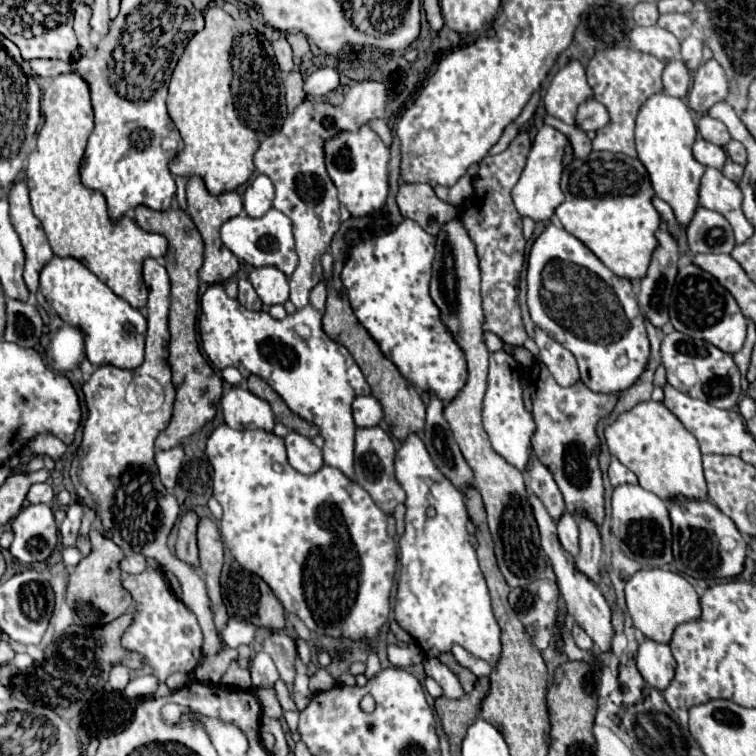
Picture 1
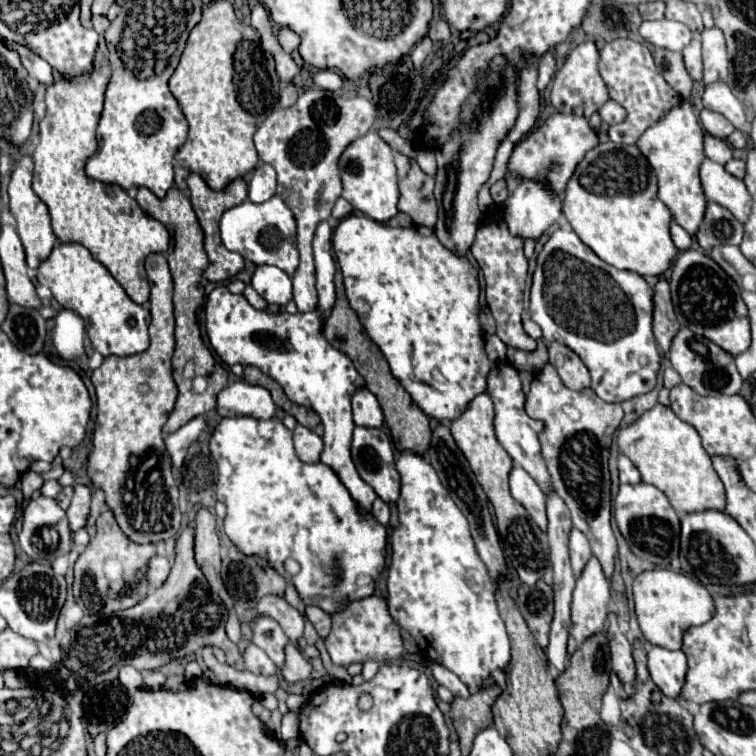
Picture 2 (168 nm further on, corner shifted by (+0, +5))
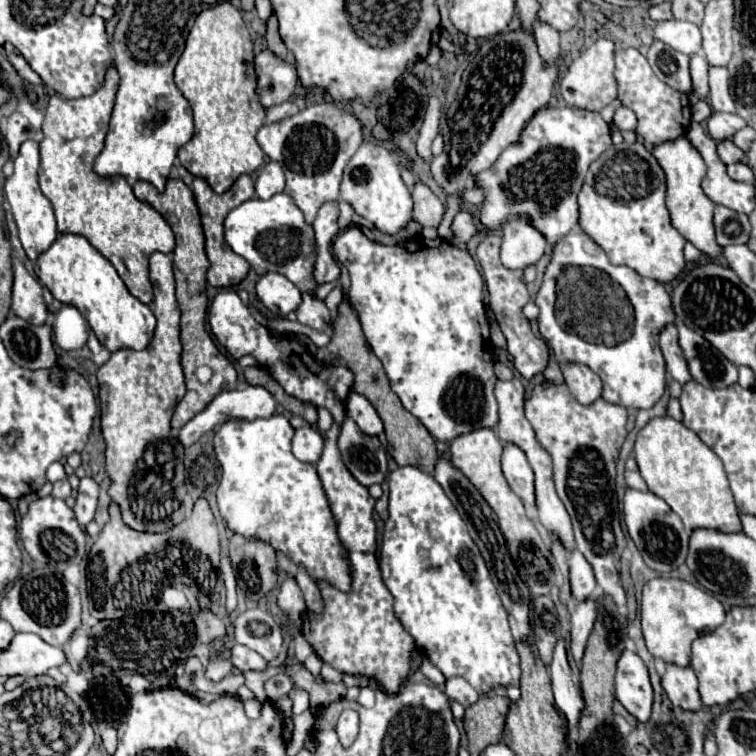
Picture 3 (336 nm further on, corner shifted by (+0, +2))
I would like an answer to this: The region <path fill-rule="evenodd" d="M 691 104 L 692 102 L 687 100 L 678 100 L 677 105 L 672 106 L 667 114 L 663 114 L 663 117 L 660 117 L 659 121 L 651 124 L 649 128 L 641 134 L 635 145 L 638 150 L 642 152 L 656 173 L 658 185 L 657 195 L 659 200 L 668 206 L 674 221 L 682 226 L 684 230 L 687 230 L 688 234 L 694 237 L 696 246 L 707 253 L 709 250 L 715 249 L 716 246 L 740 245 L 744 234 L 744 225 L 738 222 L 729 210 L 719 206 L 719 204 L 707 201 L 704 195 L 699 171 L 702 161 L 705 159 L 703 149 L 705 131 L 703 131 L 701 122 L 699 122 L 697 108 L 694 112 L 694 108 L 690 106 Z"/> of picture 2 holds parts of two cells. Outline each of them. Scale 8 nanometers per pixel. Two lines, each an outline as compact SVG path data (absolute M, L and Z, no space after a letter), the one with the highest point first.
M680 99L659 121L651 124L641 134L636 146L648 160L657 176L658 198L670 209L672 218L682 226L688 234L695 237L698 227L704 219L707 198L704 195L699 171L705 159L703 139L705 131L697 108L690 106L692 102Z
M707 201L704 219L698 227L694 242L707 253L716 246L740 245L743 234L744 225L729 210Z

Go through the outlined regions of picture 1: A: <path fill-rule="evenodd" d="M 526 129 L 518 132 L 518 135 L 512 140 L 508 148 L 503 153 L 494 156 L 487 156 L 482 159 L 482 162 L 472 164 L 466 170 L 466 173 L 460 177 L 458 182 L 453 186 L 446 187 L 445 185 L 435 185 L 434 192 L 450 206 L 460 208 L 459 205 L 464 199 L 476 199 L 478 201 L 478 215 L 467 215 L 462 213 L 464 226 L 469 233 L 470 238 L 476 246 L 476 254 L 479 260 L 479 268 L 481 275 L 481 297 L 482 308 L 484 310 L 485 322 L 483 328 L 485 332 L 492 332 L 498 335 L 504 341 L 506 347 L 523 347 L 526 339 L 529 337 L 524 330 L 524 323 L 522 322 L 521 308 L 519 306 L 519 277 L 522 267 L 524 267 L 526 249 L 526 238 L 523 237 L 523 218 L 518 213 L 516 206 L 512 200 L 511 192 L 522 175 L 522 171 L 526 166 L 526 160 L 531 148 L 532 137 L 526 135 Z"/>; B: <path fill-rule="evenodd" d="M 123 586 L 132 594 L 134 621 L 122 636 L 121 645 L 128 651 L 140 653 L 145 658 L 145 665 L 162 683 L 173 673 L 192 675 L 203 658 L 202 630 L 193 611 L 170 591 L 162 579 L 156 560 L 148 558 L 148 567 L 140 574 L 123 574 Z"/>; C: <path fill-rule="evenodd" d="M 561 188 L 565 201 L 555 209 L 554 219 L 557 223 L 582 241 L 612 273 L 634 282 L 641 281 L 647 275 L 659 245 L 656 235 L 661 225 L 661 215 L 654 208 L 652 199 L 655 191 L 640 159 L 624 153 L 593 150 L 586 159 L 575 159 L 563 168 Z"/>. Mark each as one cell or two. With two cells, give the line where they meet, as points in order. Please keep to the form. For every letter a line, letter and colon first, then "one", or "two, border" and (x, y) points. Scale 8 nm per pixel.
A: two, border (479, 163), (478, 173), (471, 183), (473, 196)
B: one
C: one

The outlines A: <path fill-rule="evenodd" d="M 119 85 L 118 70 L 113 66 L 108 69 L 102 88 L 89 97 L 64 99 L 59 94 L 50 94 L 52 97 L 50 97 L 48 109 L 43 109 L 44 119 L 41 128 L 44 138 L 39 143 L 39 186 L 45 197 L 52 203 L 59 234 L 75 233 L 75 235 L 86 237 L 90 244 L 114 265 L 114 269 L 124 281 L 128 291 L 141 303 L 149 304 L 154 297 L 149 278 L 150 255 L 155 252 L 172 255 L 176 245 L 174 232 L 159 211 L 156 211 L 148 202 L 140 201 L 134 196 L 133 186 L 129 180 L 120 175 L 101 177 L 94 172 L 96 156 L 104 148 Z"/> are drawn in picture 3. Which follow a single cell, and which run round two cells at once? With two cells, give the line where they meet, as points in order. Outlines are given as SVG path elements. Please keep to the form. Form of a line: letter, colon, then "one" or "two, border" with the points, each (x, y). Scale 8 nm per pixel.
A: one

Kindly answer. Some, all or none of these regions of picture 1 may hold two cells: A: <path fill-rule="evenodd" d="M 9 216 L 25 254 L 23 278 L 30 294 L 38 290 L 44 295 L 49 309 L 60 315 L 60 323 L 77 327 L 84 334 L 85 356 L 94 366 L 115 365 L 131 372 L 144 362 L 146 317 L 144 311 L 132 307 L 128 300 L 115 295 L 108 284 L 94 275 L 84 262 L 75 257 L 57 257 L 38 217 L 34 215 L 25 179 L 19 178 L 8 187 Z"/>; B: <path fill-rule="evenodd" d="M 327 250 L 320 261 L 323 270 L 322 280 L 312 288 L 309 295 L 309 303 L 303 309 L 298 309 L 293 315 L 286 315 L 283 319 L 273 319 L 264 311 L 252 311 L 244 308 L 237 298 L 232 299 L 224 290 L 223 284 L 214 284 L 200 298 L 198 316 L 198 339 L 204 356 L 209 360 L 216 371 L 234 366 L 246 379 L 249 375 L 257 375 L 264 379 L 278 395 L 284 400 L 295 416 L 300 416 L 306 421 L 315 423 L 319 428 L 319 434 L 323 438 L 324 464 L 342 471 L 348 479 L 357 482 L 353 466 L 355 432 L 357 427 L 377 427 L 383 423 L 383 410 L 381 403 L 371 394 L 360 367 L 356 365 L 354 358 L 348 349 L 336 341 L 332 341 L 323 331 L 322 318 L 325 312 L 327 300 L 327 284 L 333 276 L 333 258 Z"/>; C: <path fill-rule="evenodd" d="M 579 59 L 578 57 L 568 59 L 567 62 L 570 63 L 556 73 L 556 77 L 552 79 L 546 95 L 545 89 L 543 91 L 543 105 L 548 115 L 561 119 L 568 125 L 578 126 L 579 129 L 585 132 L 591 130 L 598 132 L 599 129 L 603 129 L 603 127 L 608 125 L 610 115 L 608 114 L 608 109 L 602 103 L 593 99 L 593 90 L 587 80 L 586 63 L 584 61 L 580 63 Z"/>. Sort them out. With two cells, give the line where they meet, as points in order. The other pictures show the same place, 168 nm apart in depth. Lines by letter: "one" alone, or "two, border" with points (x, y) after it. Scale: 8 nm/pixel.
A: two, border (54, 257), (39, 271), (39, 289)
B: two, border (370, 394), (361, 394), (351, 403), (352, 417), (357, 426)
C: two, border (592, 98), (590, 97), (584, 101), (576, 110), (575, 122), (577, 125)

